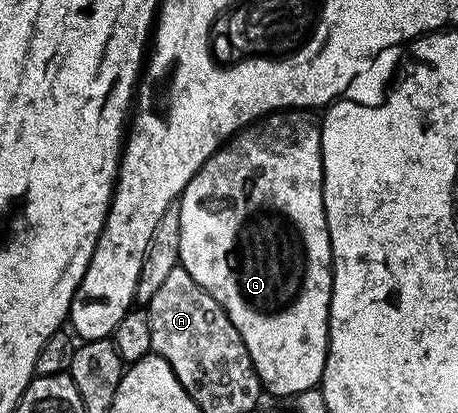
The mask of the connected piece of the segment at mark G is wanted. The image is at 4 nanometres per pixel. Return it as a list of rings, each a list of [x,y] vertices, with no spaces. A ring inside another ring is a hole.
[[[285,109],[283,111],[274,111],[262,119],[257,119],[254,123],[249,123],[244,130],[237,131],[223,147],[220,147],[205,161],[202,169],[198,169],[198,173],[186,185],[186,189],[180,194],[178,200],[180,220],[182,221],[179,266],[184,267],[186,273],[190,273],[190,277],[194,277],[194,281],[198,281],[198,285],[202,285],[202,289],[206,289],[206,293],[210,293],[210,297],[214,297],[214,301],[218,301],[218,305],[222,305],[222,309],[230,317],[230,321],[234,321],[234,329],[238,329],[238,333],[242,333],[242,341],[246,341],[246,349],[250,353],[250,361],[254,365],[256,376],[260,379],[261,388],[267,394],[269,391],[272,395],[289,395],[289,397],[298,396],[306,389],[317,386],[323,380],[324,362],[328,356],[328,310],[330,309],[330,301],[332,300],[332,246],[330,245],[330,233],[328,232],[328,222],[326,221],[326,213],[324,212],[324,162],[322,161],[320,123],[317,120],[312,120],[312,115],[313,112],[308,109]]]

